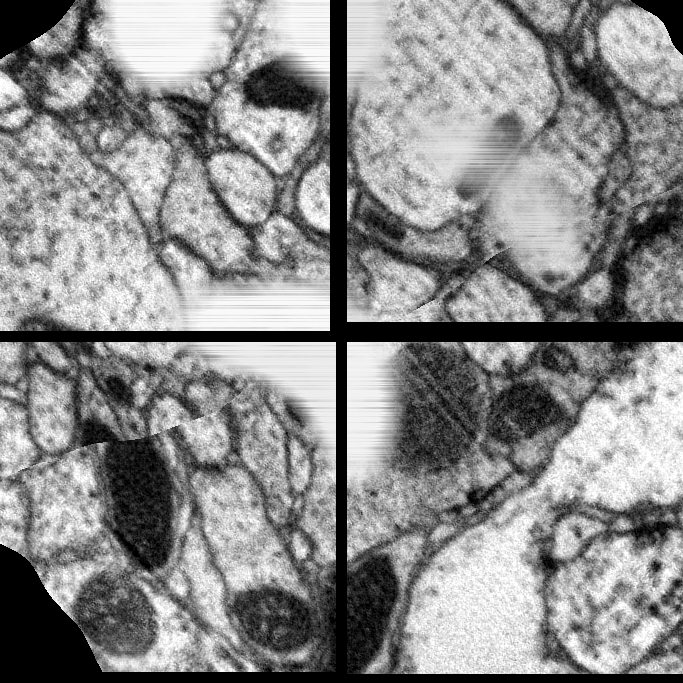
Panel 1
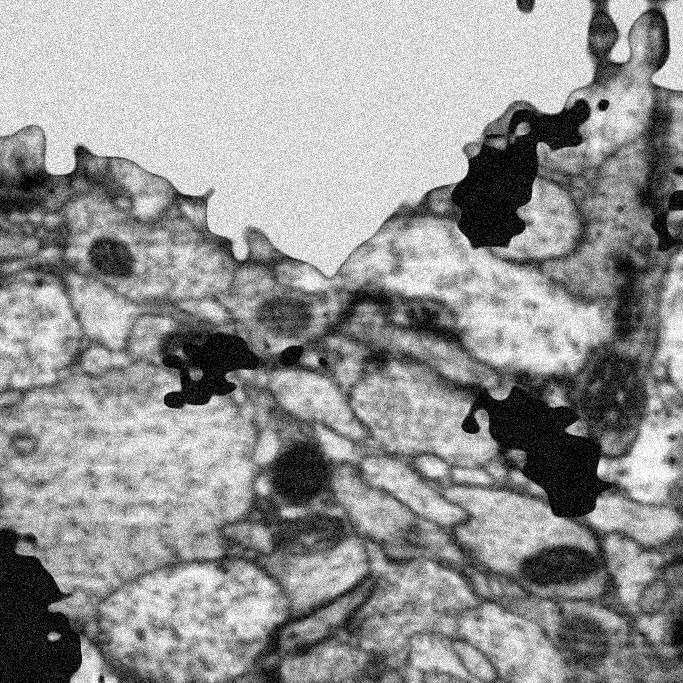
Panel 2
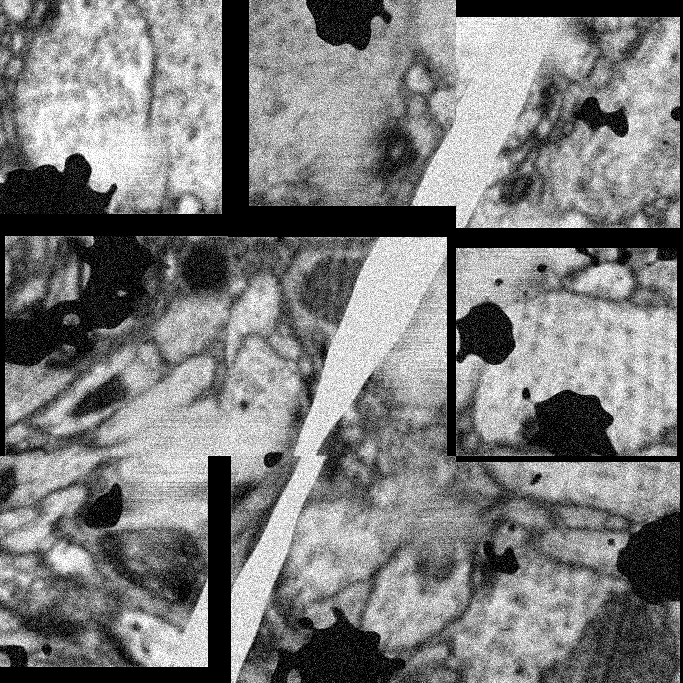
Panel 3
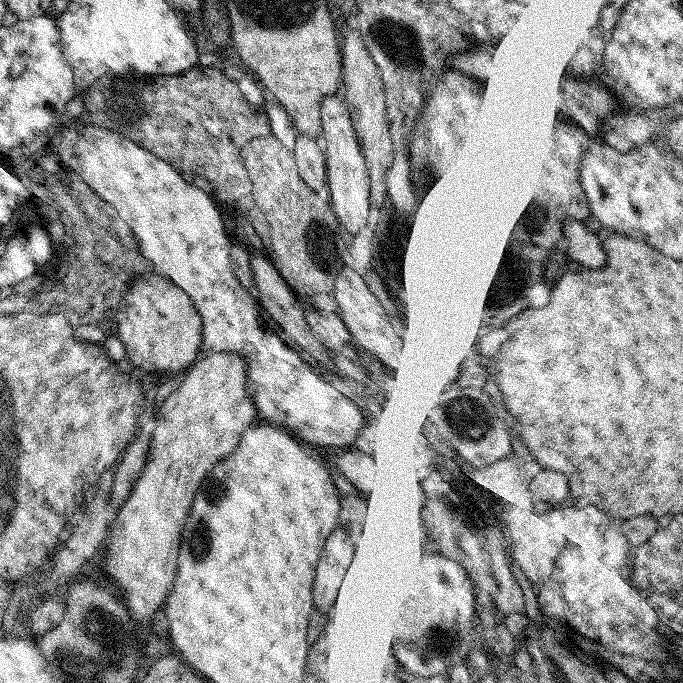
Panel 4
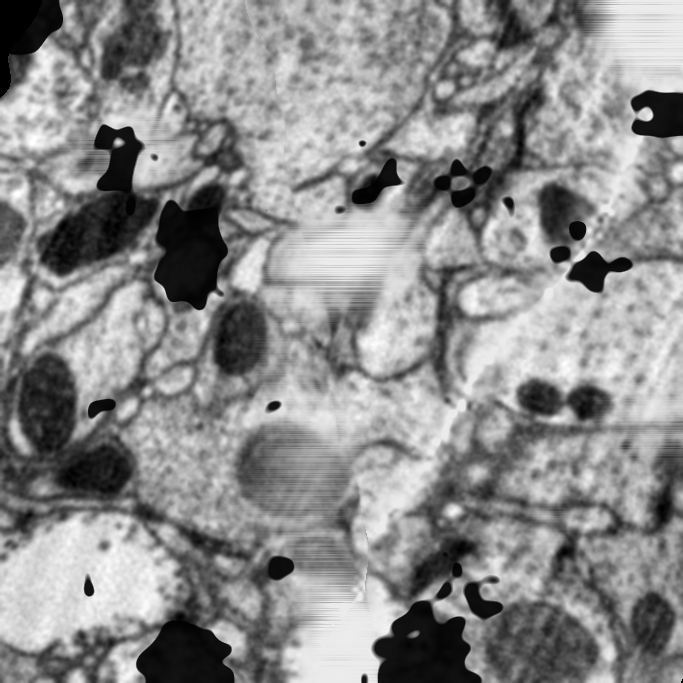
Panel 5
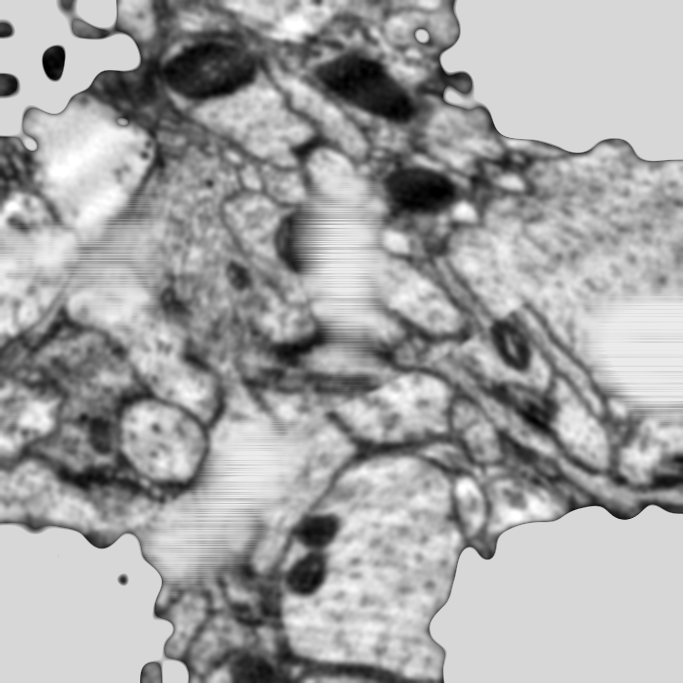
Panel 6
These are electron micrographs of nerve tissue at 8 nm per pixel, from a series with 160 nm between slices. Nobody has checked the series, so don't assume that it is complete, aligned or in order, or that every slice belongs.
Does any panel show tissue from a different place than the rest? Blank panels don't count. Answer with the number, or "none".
none

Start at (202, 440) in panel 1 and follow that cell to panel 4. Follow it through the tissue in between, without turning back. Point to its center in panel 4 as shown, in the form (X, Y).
(350, 186)

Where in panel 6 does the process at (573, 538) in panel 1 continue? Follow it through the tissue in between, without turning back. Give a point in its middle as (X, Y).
(156, 344)

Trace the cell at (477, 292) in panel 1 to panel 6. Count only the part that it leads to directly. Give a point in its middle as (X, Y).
(160, 444)

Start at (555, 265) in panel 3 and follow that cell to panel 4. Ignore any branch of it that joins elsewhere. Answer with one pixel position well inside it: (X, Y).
(430, 626)

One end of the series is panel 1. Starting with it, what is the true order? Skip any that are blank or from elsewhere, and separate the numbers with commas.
1, 5, 6, 4, 2, 3

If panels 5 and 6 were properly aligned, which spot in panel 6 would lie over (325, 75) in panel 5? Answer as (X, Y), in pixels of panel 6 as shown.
(632, 278)

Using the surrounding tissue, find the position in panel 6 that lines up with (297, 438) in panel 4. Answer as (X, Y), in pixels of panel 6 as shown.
(394, 447)

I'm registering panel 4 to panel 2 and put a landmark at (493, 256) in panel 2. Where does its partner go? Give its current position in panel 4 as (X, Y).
(190, 303)

